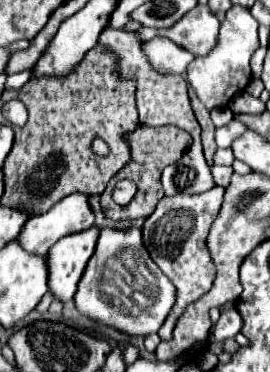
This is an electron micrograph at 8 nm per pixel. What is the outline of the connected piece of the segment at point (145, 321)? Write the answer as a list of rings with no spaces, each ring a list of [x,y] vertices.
[[[105,228],[99,234],[95,252],[89,258],[89,264],[79,280],[73,300],[75,300],[77,312],[87,316],[93,322],[99,322],[103,326],[109,326],[109,328],[129,334],[129,336],[149,336],[161,328],[167,314],[171,312],[171,308],[177,300],[177,288],[173,286],[173,282],[169,282],[169,278],[151,260],[149,252],[145,250],[145,246],[141,242],[141,228],[129,228],[125,232]]]

